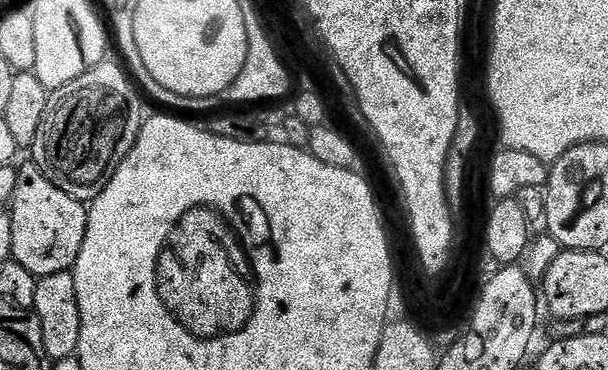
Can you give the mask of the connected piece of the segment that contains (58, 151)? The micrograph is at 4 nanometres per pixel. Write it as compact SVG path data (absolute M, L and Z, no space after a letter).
M103 61L95 69L89 69L84 75L80 75L80 79L72 79L72 83L51 92L48 107L44 107L44 119L40 119L40 131L36 131L32 146L33 164L38 165L46 178L60 187L60 191L83 203L93 203L100 191L108 187L112 175L118 170L118 165L126 158L128 151L132 151L142 130L143 98L125 68L118 63L113 65L112 61Z

